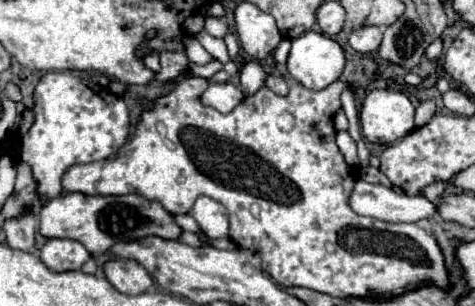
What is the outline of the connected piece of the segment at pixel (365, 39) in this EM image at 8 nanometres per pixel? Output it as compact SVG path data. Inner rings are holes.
M363 26L349 34L349 44L361 54L377 52L381 44L381 30L377 26Z

